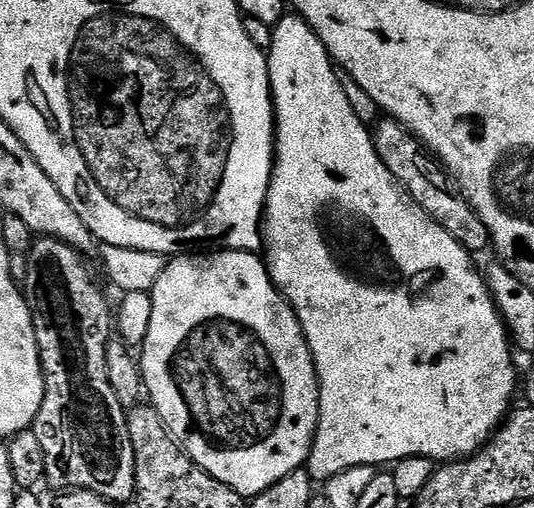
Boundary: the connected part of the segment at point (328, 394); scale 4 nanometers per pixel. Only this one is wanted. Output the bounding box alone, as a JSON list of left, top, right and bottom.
[262,16,518,484]

